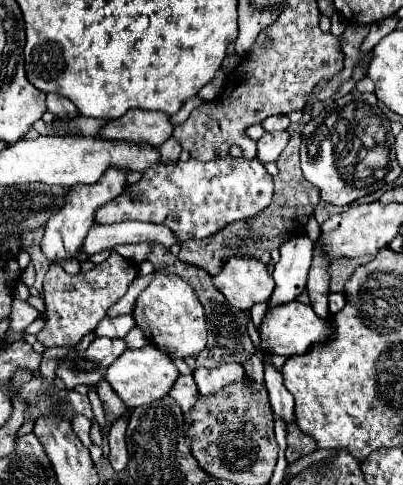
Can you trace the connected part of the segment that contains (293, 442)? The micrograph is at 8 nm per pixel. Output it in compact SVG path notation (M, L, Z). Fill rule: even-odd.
M287 425L287 451L285 451L285 457L289 463L295 463L297 459L305 457L305 455L311 455L313 451L317 451L317 443L303 435L295 425Z

